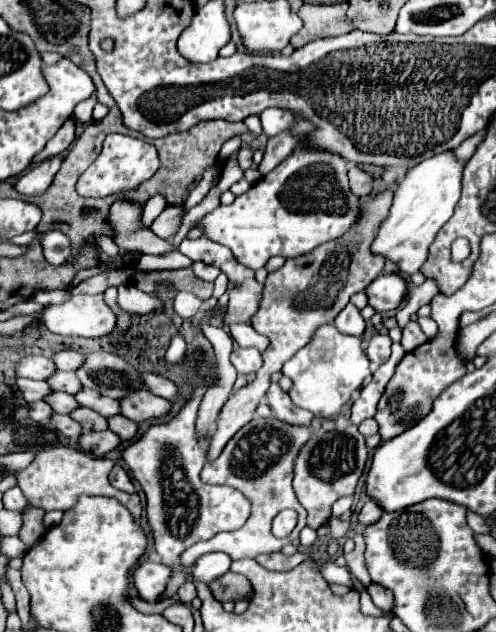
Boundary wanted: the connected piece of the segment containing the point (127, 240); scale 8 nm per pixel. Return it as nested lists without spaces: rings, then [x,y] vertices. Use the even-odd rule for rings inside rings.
[[[115,200],[109,206],[107,222],[113,230],[113,242],[121,250],[143,252],[143,254],[165,254],[173,250],[171,242],[157,238],[151,228],[143,224],[143,206],[131,200]]]

